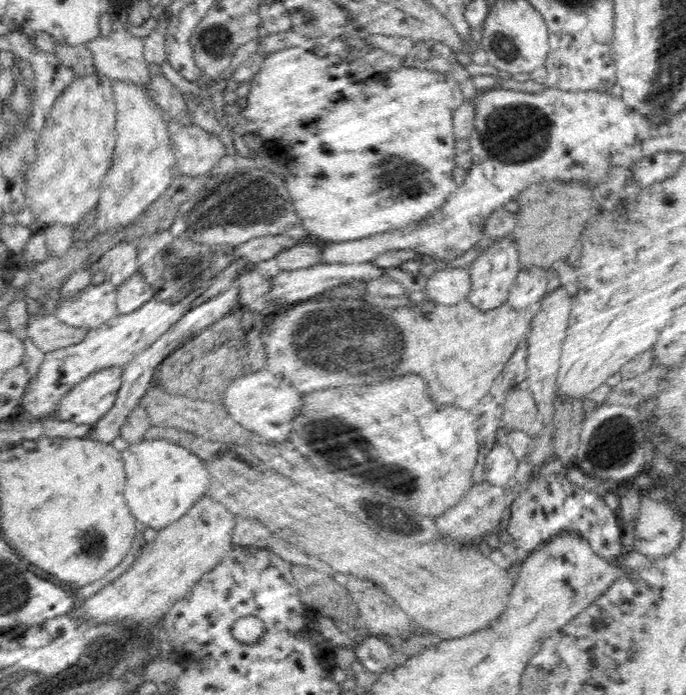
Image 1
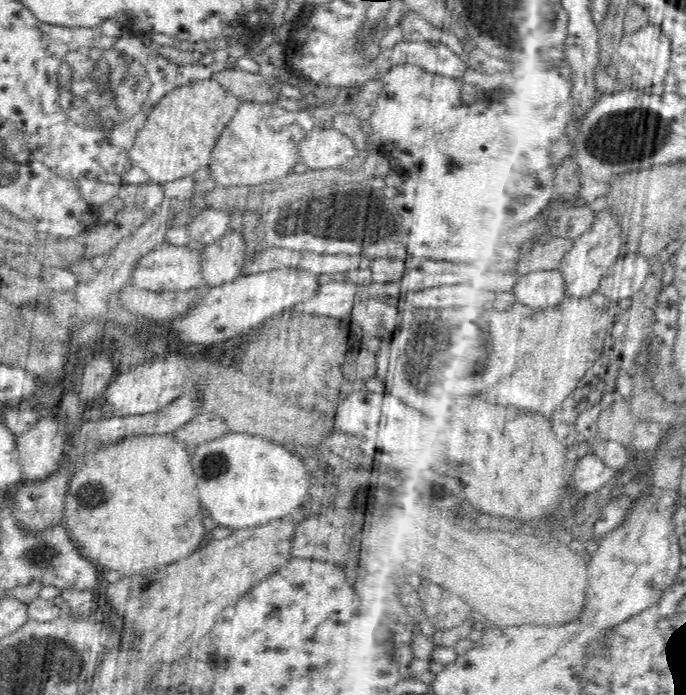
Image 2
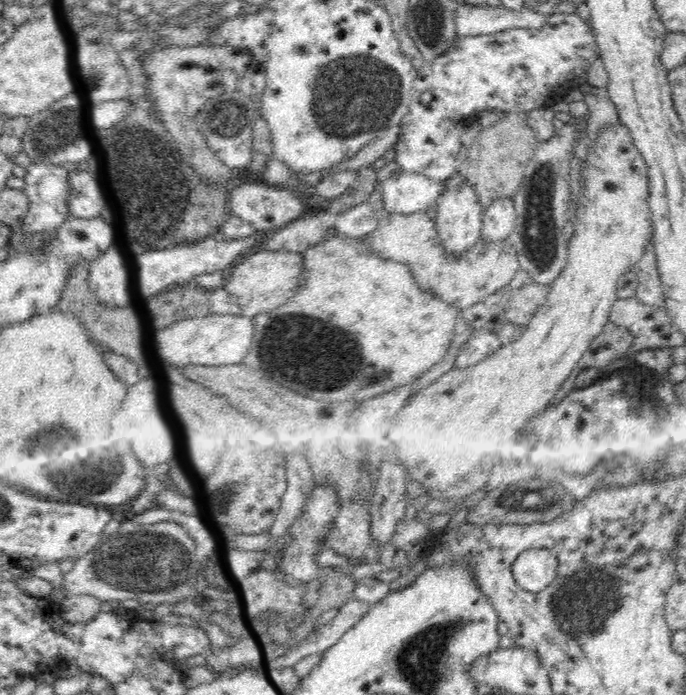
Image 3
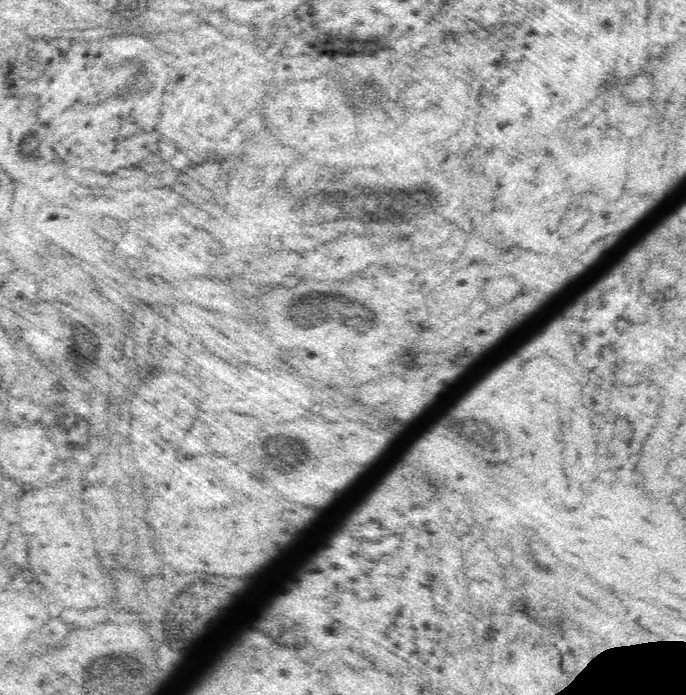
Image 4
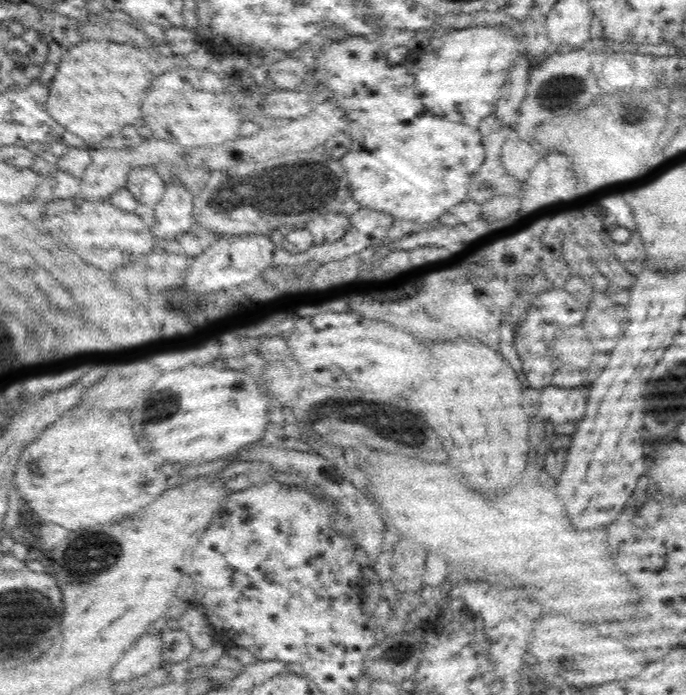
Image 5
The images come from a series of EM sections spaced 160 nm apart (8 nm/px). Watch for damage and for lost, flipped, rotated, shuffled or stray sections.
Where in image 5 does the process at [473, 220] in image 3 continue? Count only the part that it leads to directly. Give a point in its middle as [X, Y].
[551, 188]

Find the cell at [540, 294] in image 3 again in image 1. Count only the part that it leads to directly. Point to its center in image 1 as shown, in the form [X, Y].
[520, 410]

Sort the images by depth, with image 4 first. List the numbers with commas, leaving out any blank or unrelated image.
4, 5, 2, 1, 3

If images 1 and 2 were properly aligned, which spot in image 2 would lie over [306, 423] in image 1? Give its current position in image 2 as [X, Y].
[405, 436]

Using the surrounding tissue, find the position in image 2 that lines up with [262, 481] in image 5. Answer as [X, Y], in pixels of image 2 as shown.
[303, 558]

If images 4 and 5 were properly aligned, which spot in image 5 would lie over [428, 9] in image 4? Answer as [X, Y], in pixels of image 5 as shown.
[329, 18]

